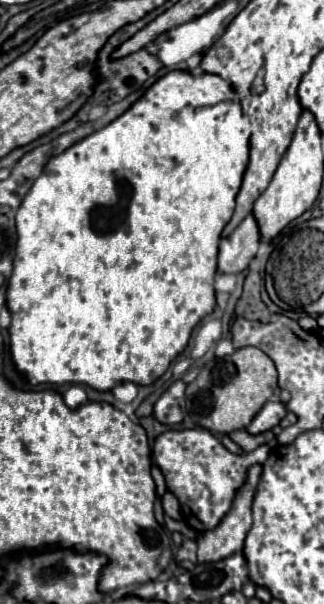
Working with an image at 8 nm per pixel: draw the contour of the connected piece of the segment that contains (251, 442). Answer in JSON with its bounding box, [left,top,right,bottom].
[229,430,273,452]

